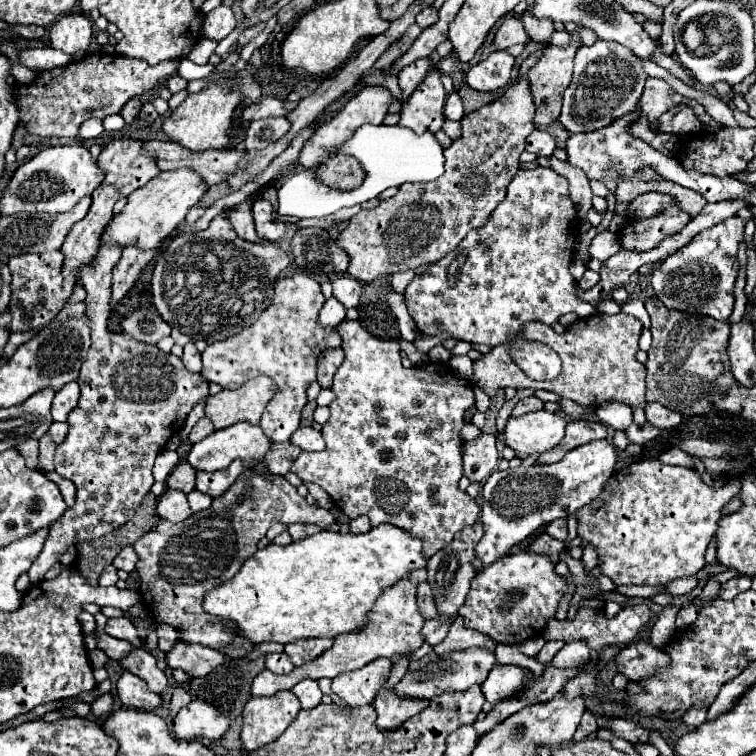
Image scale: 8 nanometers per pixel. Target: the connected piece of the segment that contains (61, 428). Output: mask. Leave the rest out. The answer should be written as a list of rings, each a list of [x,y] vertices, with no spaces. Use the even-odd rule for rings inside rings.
[[[52,422],[50,428],[48,428],[48,434],[50,434],[54,444],[62,444],[64,438],[66,438],[66,432],[68,432],[68,424],[66,422],[60,422],[60,424]]]

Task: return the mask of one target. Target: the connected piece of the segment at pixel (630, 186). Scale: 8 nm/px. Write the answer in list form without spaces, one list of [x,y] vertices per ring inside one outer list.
[[[638,174],[632,178],[632,180],[622,180],[622,184],[618,186],[616,190],[616,202],[618,204],[630,204],[636,196],[640,196],[642,192],[650,192],[650,190],[656,190],[660,192],[660,186],[662,182],[652,182],[652,184],[644,184],[640,182]]]

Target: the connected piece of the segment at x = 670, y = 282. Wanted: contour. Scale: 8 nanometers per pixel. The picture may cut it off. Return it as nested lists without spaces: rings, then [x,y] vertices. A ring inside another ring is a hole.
[[[732,216],[718,226],[702,230],[690,244],[682,246],[666,260],[662,260],[652,272],[652,290],[658,300],[674,310],[686,310],[688,314],[706,314],[716,320],[728,320],[734,308],[734,282],[738,276],[738,242],[744,236],[744,222]]]

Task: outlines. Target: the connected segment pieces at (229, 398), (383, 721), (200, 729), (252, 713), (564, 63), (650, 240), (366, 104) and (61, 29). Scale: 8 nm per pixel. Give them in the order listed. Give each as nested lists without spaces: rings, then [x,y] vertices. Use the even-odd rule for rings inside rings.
[[[258,376],[238,390],[220,390],[218,394],[208,396],[204,410],[216,430],[228,428],[242,420],[258,424],[274,392],[274,382],[266,376]]]
[[[380,690],[372,706],[378,712],[378,718],[376,718],[378,730],[396,730],[408,718],[424,710],[428,706],[428,700],[408,700],[408,698],[404,700],[404,698],[398,698],[392,690]]]
[[[192,700],[174,718],[174,736],[180,740],[220,740],[228,730],[226,718],[204,700]]]
[[[282,690],[270,698],[250,698],[244,706],[242,742],[246,750],[258,750],[274,742],[300,712],[294,692]]]
[[[572,32],[574,42],[566,48],[548,46],[544,56],[528,70],[532,84],[532,96],[536,108],[534,124],[548,126],[558,120],[562,108],[562,94],[572,78],[572,60],[580,48],[580,38]]]
[[[670,208],[662,212],[662,216],[652,220],[628,222],[618,234],[622,248],[632,252],[648,252],[656,248],[662,240],[674,236],[690,222],[690,216],[680,208]]]
[[[370,86],[370,88],[362,88],[354,98],[350,98],[350,102],[326,124],[322,124],[310,140],[306,140],[300,156],[298,156],[298,162],[304,166],[304,168],[314,168],[314,166],[320,166],[324,160],[328,160],[330,156],[334,156],[334,148],[348,142],[354,132],[364,126],[364,124],[382,124],[384,116],[388,114],[388,106],[394,102],[394,96],[388,88],[384,86]]]
[[[70,12],[62,16],[50,28],[50,46],[58,48],[66,54],[82,54],[88,50],[92,40],[92,22],[78,12]]]

